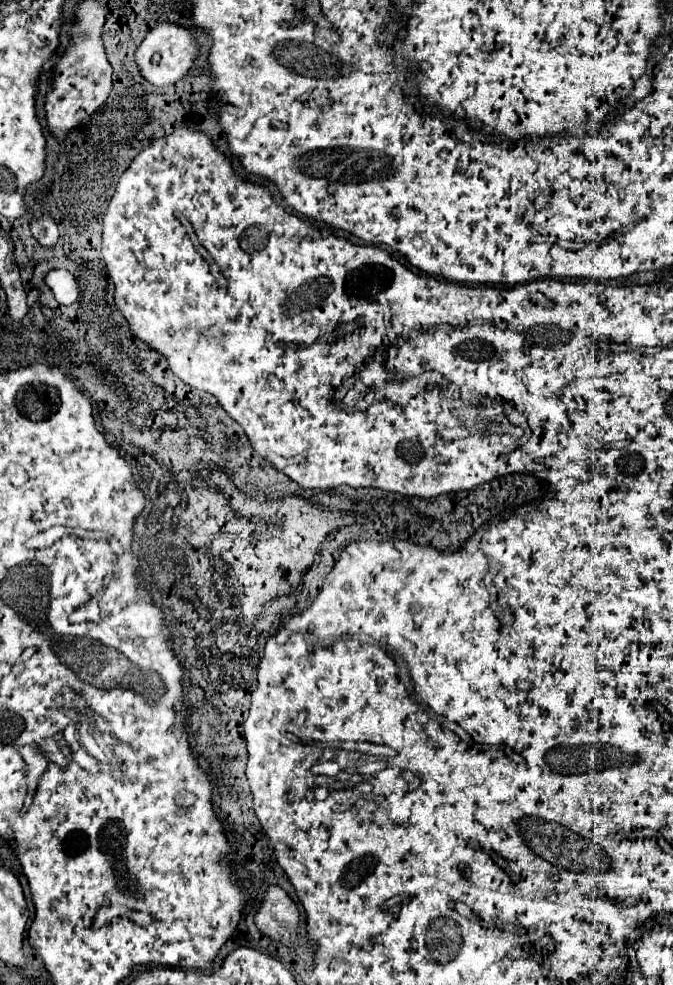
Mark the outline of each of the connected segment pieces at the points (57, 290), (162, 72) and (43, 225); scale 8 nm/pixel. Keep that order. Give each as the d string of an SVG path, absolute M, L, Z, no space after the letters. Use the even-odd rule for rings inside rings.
M48 273L46 285L54 293L54 297L60 299L62 305L70 305L78 297L78 285L70 273L62 273L62 277L50 277L50 273Z
M162 23L148 31L146 39L136 49L134 61L142 73L142 79L146 79L148 83L156 87L164 87L164 85L172 85L178 79L182 79L186 71L192 67L196 55L198 55L198 47L188 29L174 25L174 23Z
M42 213L38 219L34 219L30 223L30 231L34 235L34 239L42 245L42 247L54 247L58 243L60 231L58 231L58 223L54 221L52 215Z

